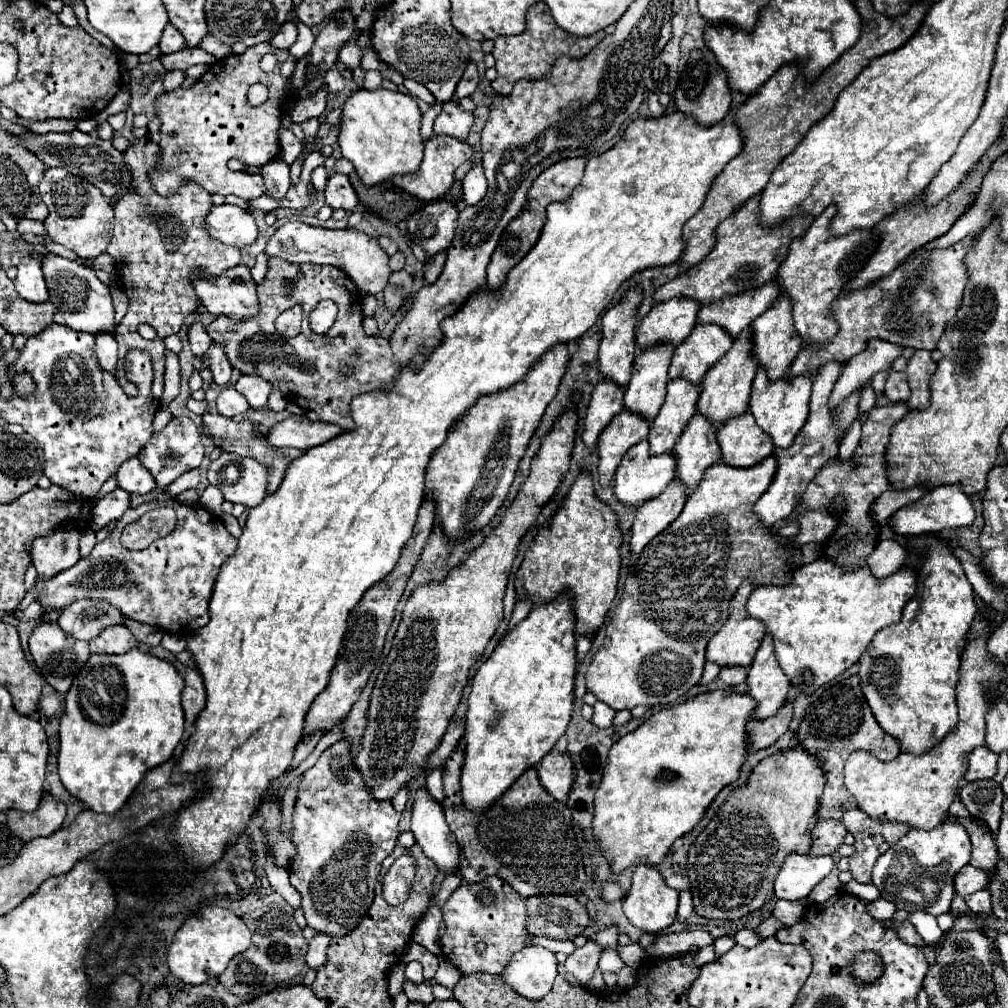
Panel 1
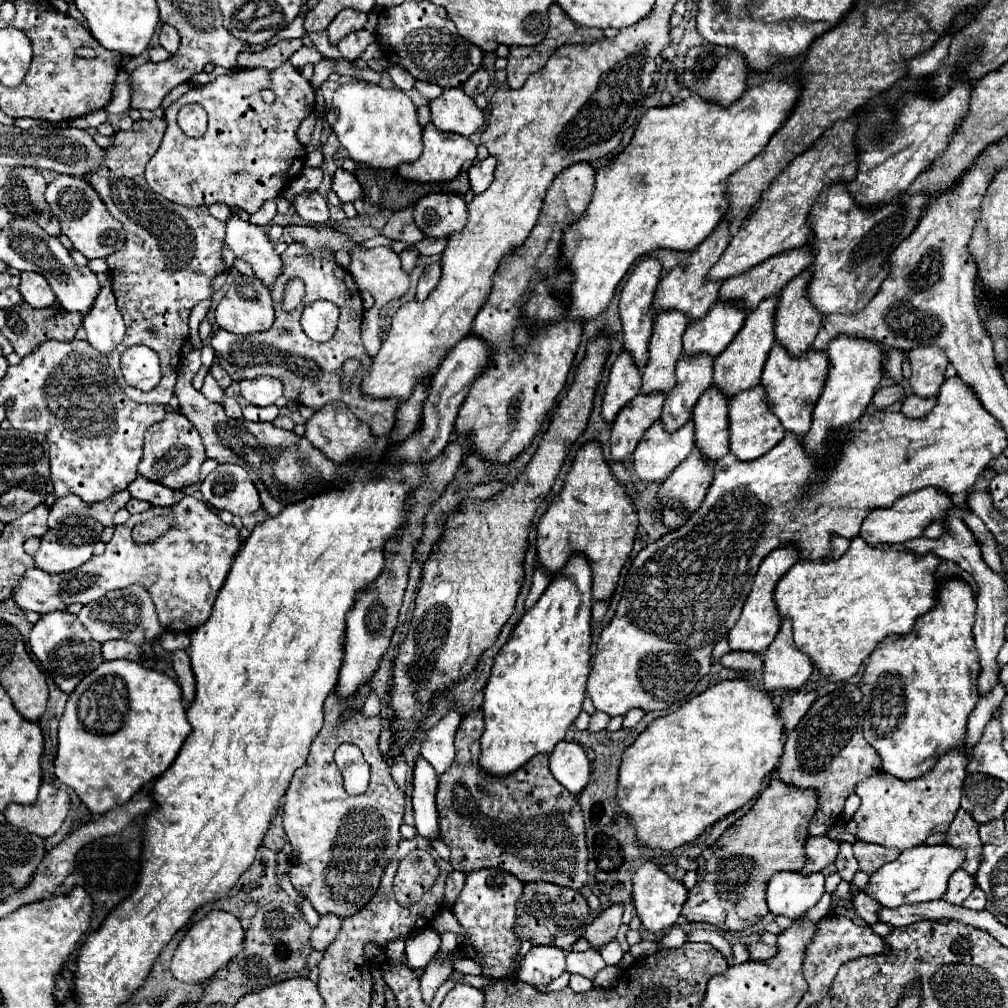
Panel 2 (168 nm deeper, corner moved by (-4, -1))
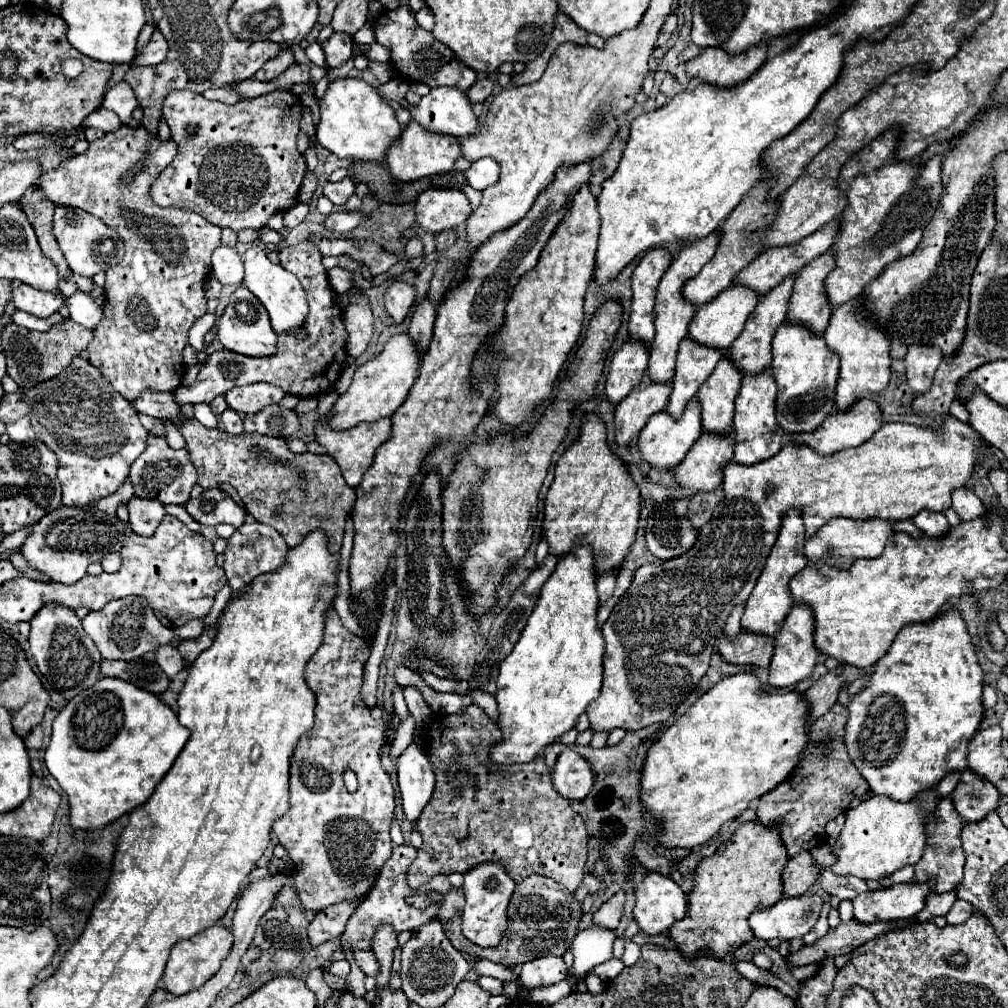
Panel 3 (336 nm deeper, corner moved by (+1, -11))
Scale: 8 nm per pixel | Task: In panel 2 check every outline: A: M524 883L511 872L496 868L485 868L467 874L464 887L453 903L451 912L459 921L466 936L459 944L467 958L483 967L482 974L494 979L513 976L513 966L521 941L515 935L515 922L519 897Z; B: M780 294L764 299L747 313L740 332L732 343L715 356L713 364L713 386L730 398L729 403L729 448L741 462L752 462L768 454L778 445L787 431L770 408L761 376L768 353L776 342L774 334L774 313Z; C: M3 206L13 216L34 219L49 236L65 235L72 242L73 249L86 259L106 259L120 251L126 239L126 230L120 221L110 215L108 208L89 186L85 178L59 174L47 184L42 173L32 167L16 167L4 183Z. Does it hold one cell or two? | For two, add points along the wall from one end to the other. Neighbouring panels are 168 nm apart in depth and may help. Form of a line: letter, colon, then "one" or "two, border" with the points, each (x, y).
A: one
B: two, border (760, 384), (758, 383), (750, 389), (742, 390), (730, 398)
C: two, border (47, 184), (44, 198), (58, 221), (63, 234)

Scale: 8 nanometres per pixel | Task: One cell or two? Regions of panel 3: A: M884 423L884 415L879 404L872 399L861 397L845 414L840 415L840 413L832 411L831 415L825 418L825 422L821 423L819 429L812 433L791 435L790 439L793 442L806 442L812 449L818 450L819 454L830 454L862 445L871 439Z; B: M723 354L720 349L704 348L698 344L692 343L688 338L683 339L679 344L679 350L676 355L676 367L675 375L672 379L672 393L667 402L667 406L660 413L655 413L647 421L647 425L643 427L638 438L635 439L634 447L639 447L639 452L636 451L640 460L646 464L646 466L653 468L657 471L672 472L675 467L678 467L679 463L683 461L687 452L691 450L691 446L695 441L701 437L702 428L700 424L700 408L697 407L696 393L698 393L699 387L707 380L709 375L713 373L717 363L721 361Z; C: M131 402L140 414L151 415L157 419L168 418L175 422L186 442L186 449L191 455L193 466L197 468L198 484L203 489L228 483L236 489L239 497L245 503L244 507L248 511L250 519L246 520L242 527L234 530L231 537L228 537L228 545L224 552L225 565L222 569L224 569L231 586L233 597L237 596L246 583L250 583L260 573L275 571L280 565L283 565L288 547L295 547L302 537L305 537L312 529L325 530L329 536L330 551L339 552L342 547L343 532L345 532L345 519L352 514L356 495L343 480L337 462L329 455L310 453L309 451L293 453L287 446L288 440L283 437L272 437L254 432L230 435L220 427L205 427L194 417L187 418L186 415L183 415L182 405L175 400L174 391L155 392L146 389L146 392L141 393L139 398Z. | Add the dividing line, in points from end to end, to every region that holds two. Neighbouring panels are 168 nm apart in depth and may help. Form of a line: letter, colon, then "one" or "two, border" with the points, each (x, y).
A: one
B: two, border (695, 397), (686, 404), (678, 418), (673, 419), (664, 409)
C: two, border (250, 518), (270, 526), (288, 546)

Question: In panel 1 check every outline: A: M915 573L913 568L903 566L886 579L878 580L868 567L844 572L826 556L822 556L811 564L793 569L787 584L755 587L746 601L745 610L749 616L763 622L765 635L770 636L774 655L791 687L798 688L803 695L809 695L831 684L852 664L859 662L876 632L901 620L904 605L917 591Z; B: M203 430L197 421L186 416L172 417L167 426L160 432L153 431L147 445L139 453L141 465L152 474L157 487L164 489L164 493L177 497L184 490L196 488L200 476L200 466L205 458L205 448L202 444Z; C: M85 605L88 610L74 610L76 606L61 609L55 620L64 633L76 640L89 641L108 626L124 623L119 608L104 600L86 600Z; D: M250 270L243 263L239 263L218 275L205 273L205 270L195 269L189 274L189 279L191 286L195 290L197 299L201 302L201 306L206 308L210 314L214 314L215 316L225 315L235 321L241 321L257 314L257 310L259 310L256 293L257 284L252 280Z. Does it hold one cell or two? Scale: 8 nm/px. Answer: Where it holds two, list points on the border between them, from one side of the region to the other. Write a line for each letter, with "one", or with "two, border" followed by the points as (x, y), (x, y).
A: one
B: two, border (198, 468), (195, 467), (182, 473), (163, 488)
C: one
D: one

